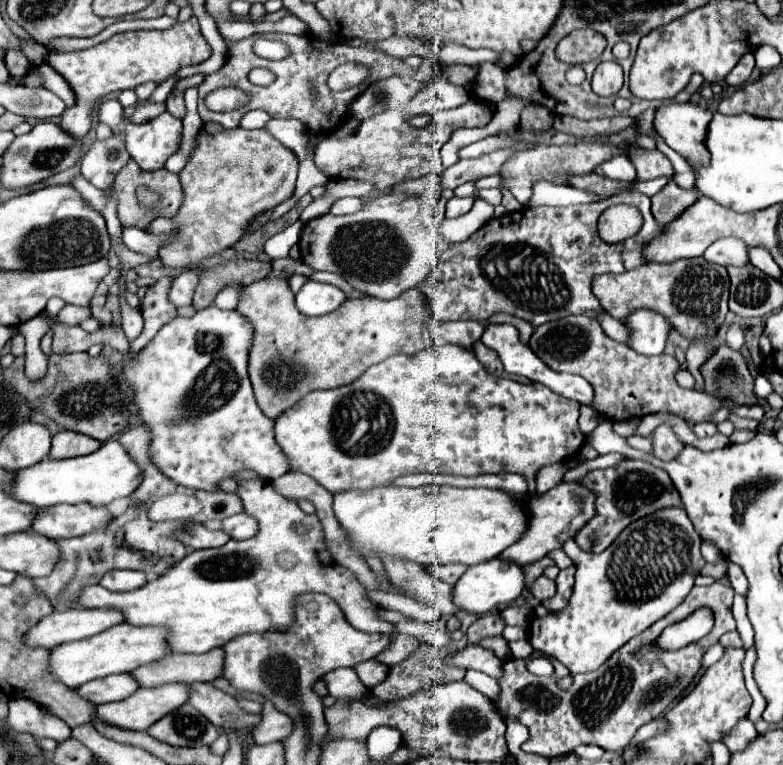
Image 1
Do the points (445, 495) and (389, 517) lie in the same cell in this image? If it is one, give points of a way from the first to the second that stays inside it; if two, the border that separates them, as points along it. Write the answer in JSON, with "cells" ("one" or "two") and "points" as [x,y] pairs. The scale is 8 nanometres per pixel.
{"cells":"one","points":[[416,515]]}

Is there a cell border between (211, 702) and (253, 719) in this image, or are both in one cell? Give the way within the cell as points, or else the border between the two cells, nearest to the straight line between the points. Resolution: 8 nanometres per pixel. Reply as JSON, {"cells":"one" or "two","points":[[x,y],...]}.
{"cells":"one","points":[[234,710]]}

